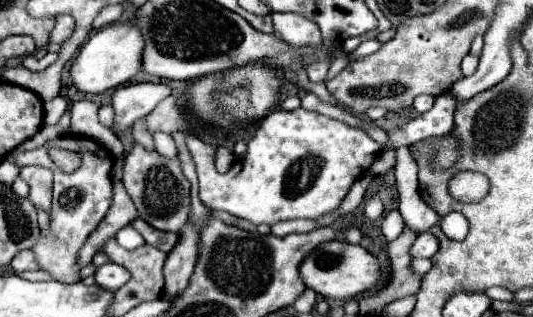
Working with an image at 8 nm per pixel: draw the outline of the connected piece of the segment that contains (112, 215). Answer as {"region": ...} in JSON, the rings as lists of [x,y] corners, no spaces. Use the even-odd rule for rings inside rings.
{"region":[[[113,181],[113,203],[111,203],[105,219],[99,223],[99,227],[93,231],[81,248],[79,257],[77,257],[79,267],[82,268],[89,264],[94,255],[101,251],[103,243],[107,243],[107,239],[113,239],[121,227],[129,225],[137,217],[139,217],[139,213],[135,209],[133,201],[129,199],[123,183]]]}

